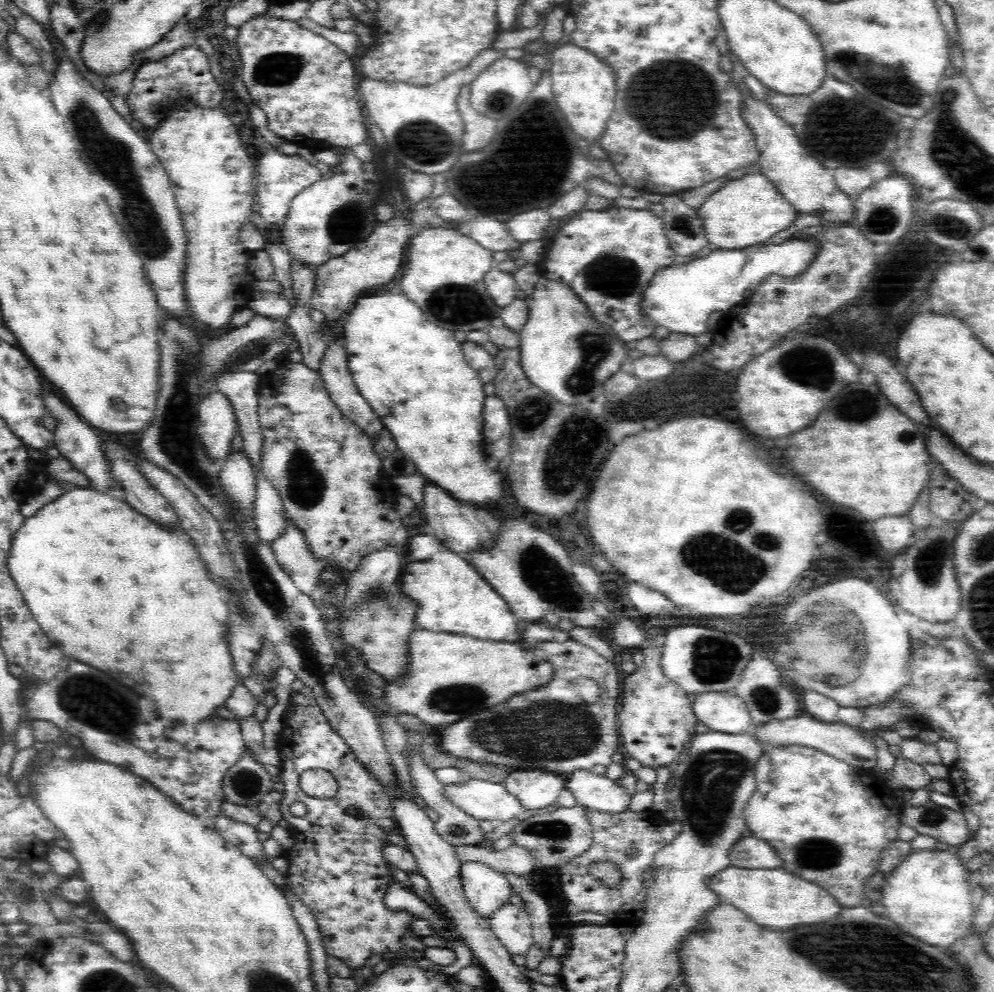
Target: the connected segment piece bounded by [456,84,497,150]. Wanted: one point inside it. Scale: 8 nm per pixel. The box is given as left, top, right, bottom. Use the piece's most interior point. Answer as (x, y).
(478, 132)

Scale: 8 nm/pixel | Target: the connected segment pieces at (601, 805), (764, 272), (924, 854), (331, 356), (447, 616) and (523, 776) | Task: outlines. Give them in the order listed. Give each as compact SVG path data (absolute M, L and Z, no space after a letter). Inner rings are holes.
M578 768L570 774L568 788L572 790L577 804L598 812L620 814L630 808L631 795L622 784L606 775Z
M808 230L804 233L797 233L780 244L768 244L766 242L759 245L752 245L745 249L720 249L712 247L703 255L693 258L688 263L679 263L672 267L666 267L658 272L654 278L650 279L649 286L644 292L644 311L658 326L659 332L677 332L690 334L700 338L698 334L710 331L710 316L714 312L727 311L735 304L742 302L746 298L746 288L754 288L762 284L766 276L798 276L806 272L807 265L814 260L815 253L818 252L818 243L812 239L814 231Z
M916 850L896 866L880 887L882 906L906 934L934 944L949 946L970 930L973 919L971 870L947 851Z
M336 342L328 346L319 372L334 405L338 404L337 407L342 408L342 412L346 412L350 420L354 420L354 425L362 424L362 428L366 428L366 436L374 436L376 440L383 430L382 422L354 385L346 350L342 346L336 346Z
M421 533L420 536L410 539L404 560L410 560L412 564L408 564L402 570L402 580L399 580L402 582L402 592L406 592L410 600L418 600L418 604L422 604L422 608L418 608L418 620L413 622L414 630L426 628L434 632L452 632L482 640L510 640L510 642L518 640L518 636L521 636L518 632L518 620L510 612L511 607L506 604L502 595L460 553L446 549L438 537Z
M513 770L504 785L525 810L542 810L557 802L560 792L566 788L566 777L545 770Z

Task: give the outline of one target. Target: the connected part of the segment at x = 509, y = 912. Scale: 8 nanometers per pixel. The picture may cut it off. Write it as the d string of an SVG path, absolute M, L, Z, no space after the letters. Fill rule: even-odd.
M507 902L506 905L495 910L489 921L496 938L511 955L525 955L530 950L530 946L535 944L530 916L525 910Z

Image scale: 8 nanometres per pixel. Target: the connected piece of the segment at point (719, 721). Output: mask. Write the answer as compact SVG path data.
M733 691L700 692L692 698L692 707L698 722L718 732L740 733L753 728L752 715L748 705Z

